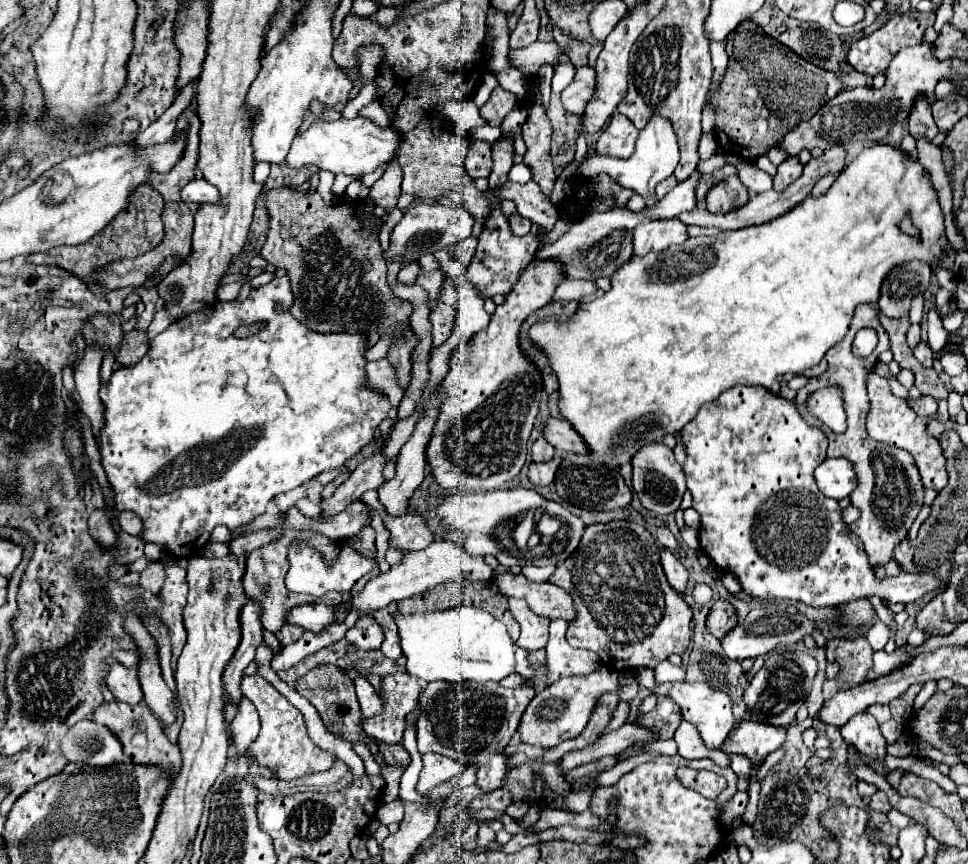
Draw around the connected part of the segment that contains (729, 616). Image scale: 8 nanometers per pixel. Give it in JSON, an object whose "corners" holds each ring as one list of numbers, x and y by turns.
{"corners":[[718,600,710,608,710,614,706,618,706,628,712,636,722,638,730,628,734,628,734,608,730,606,728,600]]}

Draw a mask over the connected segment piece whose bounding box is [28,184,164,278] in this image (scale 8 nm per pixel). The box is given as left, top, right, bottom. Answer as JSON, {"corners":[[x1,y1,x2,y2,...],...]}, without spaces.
{"corners":[[142,184,142,188,136,188,136,192,130,194,130,204,126,204,126,212,118,212,118,216,102,230,94,240,88,240,86,244,78,246,60,246,52,248,48,252,30,254,28,260,32,264,46,264,46,266,60,266,68,270,70,274,78,274,80,278,86,278,92,274,92,270,102,270,114,260,122,258,134,258,140,256,154,246,162,242,164,230,160,230,160,214,164,208,162,196,148,184]]}

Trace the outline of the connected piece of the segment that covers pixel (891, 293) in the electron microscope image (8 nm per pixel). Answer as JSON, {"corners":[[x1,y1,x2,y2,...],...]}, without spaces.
{"corners":[[908,260,906,264,892,268,890,276,886,276,880,288,878,298,880,312,888,318,900,318,908,314,912,296,926,290,926,286,930,284,930,276,932,276,930,266,918,260]]}

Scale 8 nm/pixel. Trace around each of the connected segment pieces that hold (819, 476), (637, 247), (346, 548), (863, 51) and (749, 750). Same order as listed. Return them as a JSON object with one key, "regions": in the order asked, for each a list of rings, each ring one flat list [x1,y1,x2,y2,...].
{"regions":[[[828,458,814,470,814,480,818,490,834,500,850,496,856,488,856,474,846,458]],[[662,218,652,220,648,224,640,224,634,232,634,254,648,254,666,250,670,244,682,244,688,238,686,224,678,218]],[[338,540,336,544,340,546,340,556,332,566,326,566,322,554,318,550,314,550,312,546,294,544,290,548,290,556,288,556,290,558,290,570,286,574,288,590,306,592,306,594,312,594,312,596,322,596,324,592,330,592,330,590,336,590,340,594,348,594,352,590,352,586,356,584,356,580,360,580,366,572,370,572,376,566,374,560,368,560,360,552,352,550,348,540]],[[908,10,908,12,900,12,896,14,892,20,888,20,880,30,856,40,850,44,848,50,848,64,866,76,876,76,876,74,884,74,890,60,896,56,896,52,900,48,919,45,924,37,925,31,933,27,936,15,934,12,918,12,916,10]],[[740,722,740,726,734,728,730,736,724,740,720,750,726,754,746,756,752,762,752,766,758,766,784,740,786,740,784,728,766,726,758,722]]]}

